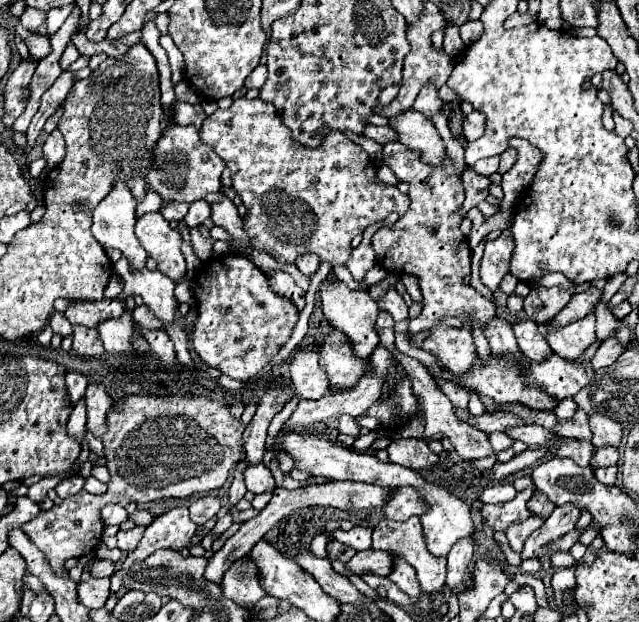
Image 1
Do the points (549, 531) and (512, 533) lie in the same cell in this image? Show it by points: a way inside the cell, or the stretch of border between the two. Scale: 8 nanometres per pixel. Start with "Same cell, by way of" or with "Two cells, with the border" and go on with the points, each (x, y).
Two cells, with the border (521, 554), (524, 542), (531, 536), (533, 531), (536, 531), (543, 525), (544, 520)

